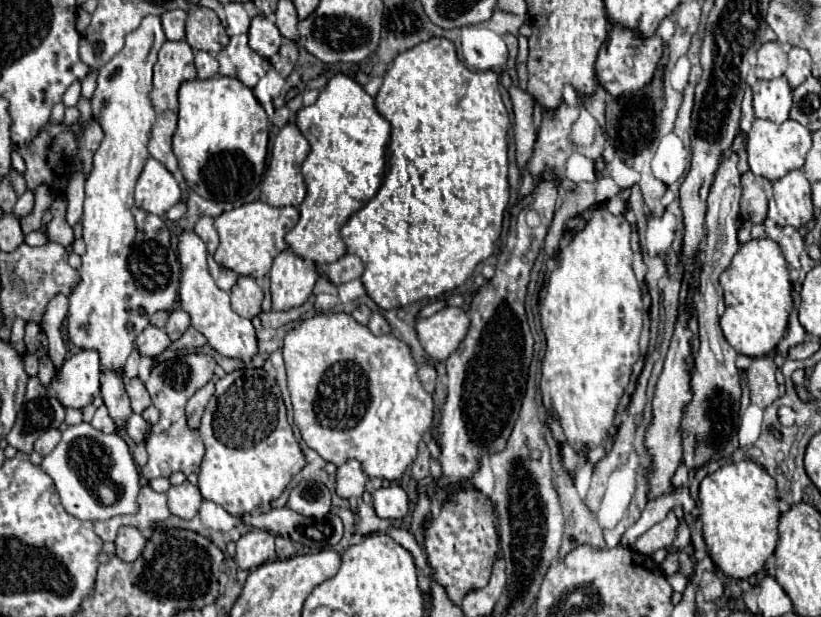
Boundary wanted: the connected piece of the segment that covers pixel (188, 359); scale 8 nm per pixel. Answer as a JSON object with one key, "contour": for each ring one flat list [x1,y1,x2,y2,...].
{"contour":[[187,353,179,355,169,361,161,361,151,369,151,377,147,379,147,391,153,399,153,405,159,409,161,417,159,421,151,427,149,437,147,437,147,453,149,461,141,469,141,475,151,481,155,477,169,477,175,471,181,471,185,475,197,473,199,465,205,455,203,441,197,431,191,431,185,419,185,405,193,397,197,389,201,389,207,381,213,379,215,373,215,359,207,353]]}

